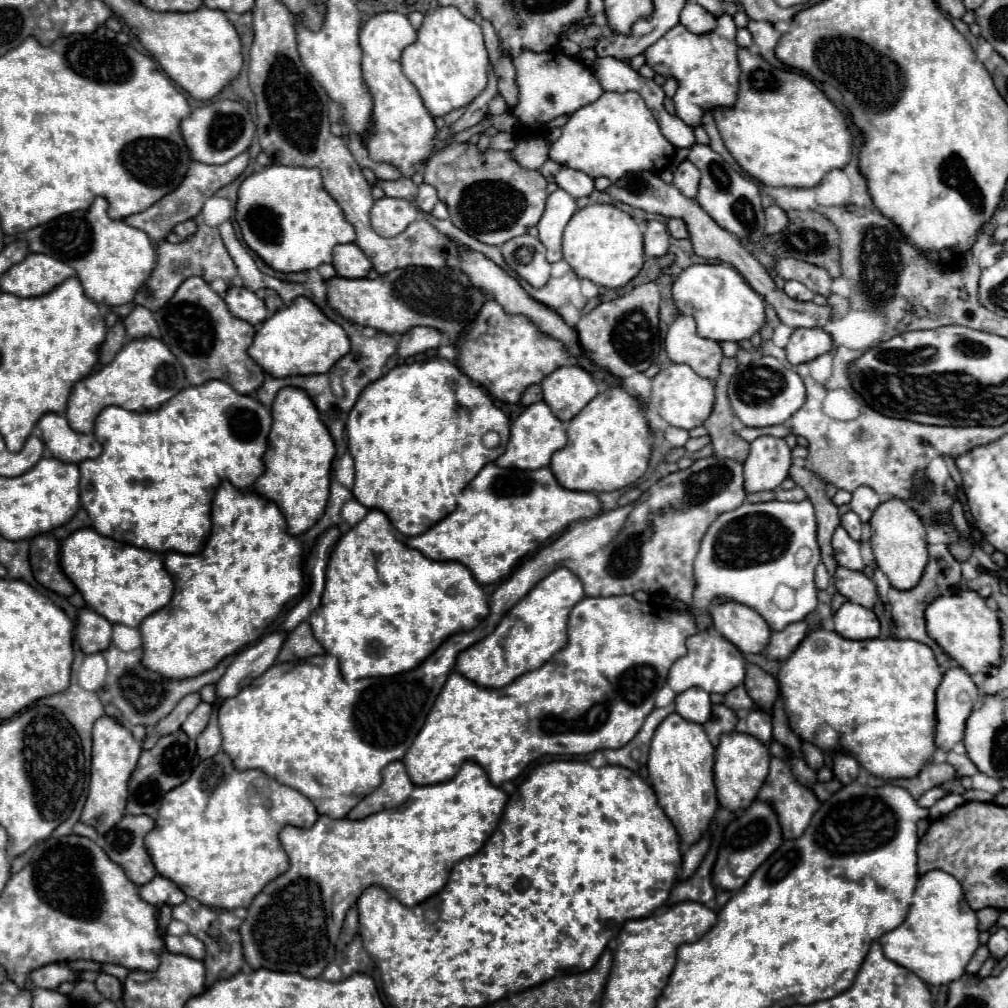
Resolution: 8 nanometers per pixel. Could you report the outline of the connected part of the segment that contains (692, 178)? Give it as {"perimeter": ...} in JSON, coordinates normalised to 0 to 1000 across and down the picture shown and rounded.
{"perimeter":[[[678,160],[672,168],[670,168],[670,178],[668,178],[668,184],[684,197],[688,197],[691,193],[691,188],[693,188],[693,178],[695,178],[695,172],[693,168],[686,162],[686,160]]]}

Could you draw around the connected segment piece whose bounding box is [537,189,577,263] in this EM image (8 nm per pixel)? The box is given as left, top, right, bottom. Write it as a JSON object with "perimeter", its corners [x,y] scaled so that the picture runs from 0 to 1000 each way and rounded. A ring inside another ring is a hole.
{"perimeter":[[[553,188],[543,195],[541,211],[535,217],[533,227],[535,227],[537,241],[543,245],[545,261],[551,261],[559,255],[557,253],[557,233],[564,217],[570,213],[570,209],[572,209],[572,201],[563,189]]]}

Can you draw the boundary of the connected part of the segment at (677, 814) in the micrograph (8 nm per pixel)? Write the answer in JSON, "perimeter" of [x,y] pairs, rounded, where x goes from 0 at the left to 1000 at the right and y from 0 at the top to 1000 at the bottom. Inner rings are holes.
{"perimeter":[[[668,707],[650,723],[642,757],[644,773],[652,787],[654,799],[672,822],[676,834],[682,838],[691,836],[701,826],[701,820],[713,803],[707,777],[707,757],[709,743],[695,719],[684,717]]]}

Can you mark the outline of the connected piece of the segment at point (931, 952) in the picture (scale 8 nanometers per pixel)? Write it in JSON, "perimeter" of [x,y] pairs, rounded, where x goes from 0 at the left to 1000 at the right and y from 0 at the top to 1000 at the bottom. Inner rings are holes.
{"perimeter":[[[922,864],[910,876],[898,914],[878,926],[872,936],[880,951],[906,963],[920,977],[939,977],[955,969],[957,957],[971,939],[969,930],[969,910],[955,892],[953,876],[938,864]]]}

